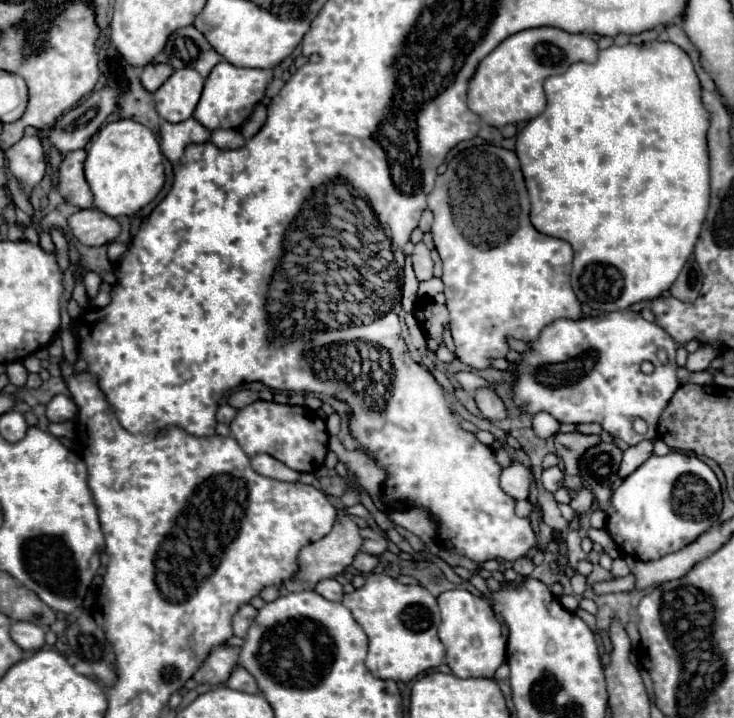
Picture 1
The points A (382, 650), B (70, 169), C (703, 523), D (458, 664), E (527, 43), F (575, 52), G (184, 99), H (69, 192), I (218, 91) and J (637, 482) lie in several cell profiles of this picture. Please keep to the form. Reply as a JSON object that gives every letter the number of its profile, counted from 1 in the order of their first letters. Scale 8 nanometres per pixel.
{"A":1,"B":2,"C":3,"D":4,"E":5,"F":5,"G":6,"H":2,"I":7,"J":3}

